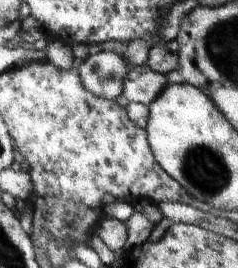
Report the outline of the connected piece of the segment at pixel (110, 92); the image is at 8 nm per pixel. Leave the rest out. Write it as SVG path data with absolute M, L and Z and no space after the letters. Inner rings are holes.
M114 51L88 55L77 69L84 88L108 100L116 100L123 94L123 80L129 70L126 59Z

